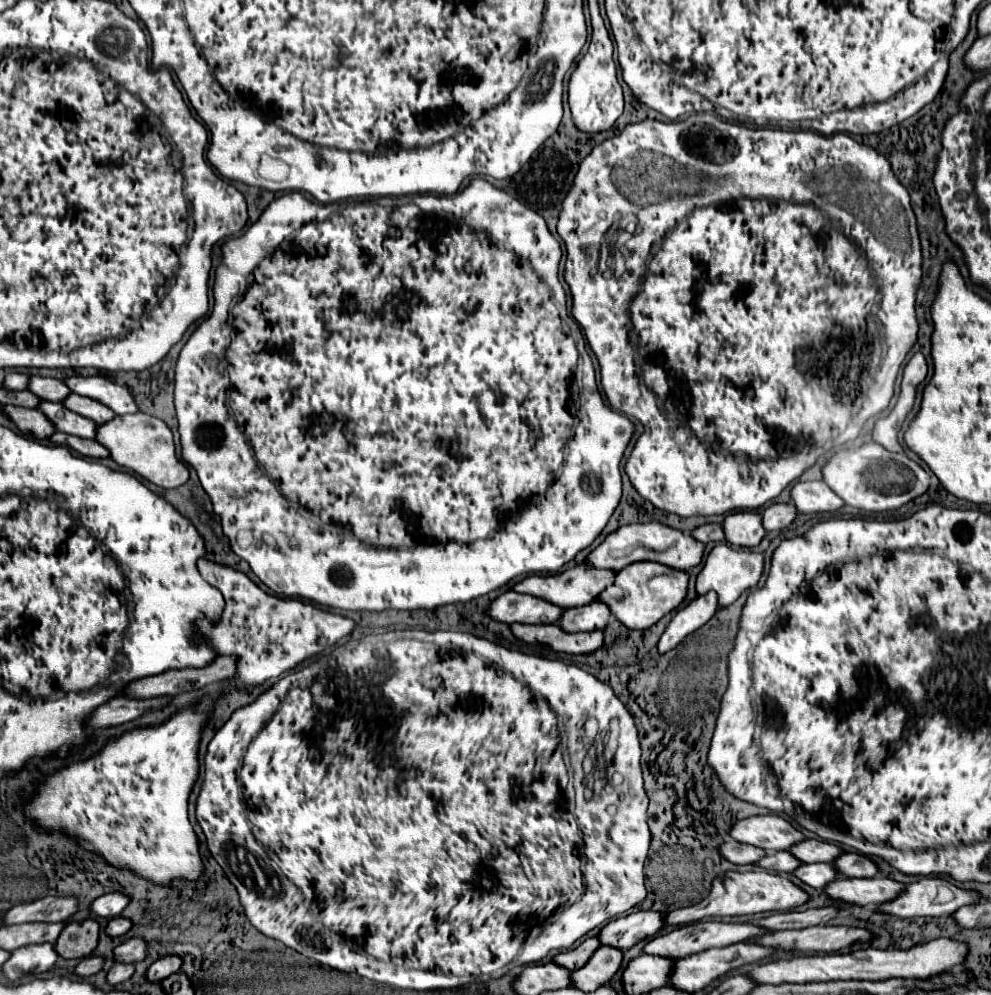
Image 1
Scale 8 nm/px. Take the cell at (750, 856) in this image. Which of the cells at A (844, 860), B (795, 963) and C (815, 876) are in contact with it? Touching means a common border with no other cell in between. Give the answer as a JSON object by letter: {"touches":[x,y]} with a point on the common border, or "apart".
{"A":"apart","B":"apart","C":"apart"}

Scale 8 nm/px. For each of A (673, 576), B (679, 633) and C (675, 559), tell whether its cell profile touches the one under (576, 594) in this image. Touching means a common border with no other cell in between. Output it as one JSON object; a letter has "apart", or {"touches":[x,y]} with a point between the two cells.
{"A":{"touches":[607,587]},"B":"apart","C":{"touches":[600,568]}}

